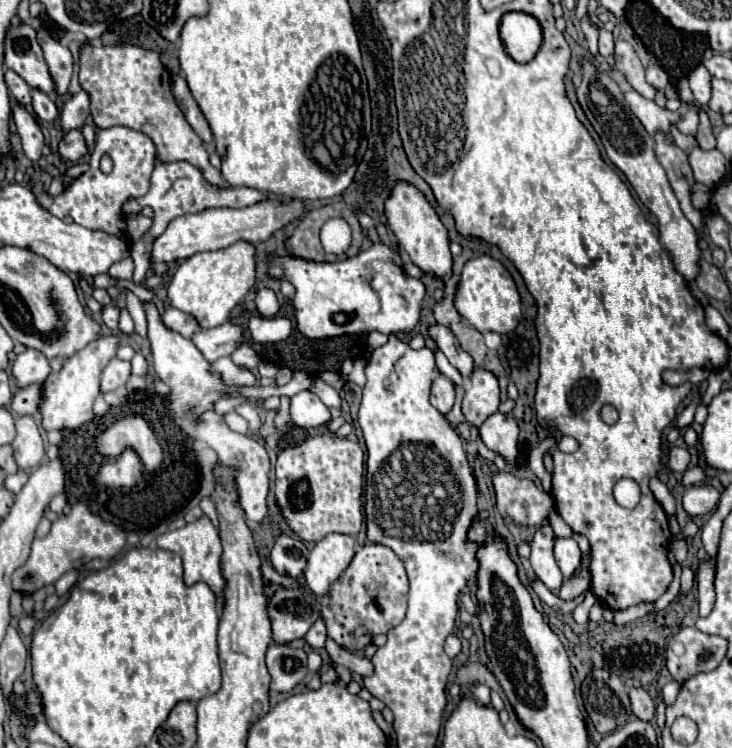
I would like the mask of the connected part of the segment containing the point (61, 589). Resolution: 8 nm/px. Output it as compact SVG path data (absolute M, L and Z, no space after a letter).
M71 570L71 572L63 574L63 576L57 580L57 584L55 584L57 596L65 596L65 594L69 592L69 588L75 584L75 580L77 580L77 570Z

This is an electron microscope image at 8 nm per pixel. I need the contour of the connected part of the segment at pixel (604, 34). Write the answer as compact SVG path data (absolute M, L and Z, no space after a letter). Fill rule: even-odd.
M599 28L599 54L603 58L609 58L613 54L613 46L615 46L615 40L613 40L613 34Z

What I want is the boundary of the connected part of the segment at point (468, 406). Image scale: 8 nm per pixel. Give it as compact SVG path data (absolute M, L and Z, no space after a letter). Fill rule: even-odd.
M475 368L471 374L471 388L463 398L463 416L467 424L481 426L487 416L495 414L499 408L499 384L497 378L483 370Z

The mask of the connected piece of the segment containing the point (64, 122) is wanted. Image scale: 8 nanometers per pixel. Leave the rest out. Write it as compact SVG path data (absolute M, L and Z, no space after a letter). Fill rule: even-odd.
M81 90L79 94L71 96L65 102L65 106L59 114L61 130L69 132L69 130L75 130L75 128L81 128L85 124L87 116L89 116L89 100L87 100L87 92Z

